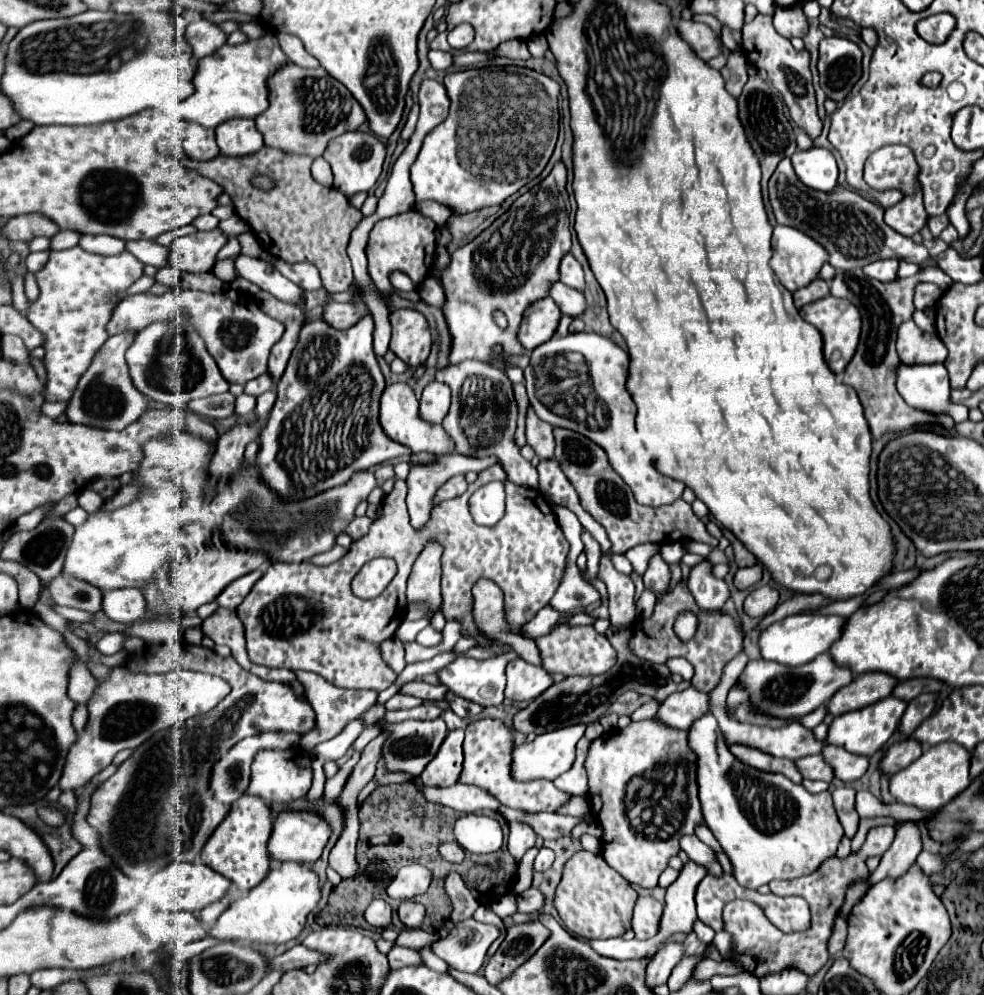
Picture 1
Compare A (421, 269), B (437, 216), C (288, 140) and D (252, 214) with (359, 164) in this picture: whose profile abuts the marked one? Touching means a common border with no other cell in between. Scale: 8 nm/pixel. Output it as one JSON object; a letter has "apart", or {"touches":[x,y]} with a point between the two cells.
{"A":"apart","B":"apart","C":{"touches":[335,137]},"D":{"touches":[340,191]}}

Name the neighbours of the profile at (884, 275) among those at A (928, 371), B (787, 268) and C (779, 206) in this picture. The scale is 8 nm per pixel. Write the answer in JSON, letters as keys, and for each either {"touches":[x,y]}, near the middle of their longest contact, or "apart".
{"A":"apart","B":"apart","C":{"touches":[882,259]}}

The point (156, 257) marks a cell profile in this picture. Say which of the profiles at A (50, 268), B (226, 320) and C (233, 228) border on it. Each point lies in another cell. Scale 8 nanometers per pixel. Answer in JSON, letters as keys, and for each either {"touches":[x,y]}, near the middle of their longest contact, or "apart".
{"A":{"touches":[134,256]},"B":"apart","C":"apart"}

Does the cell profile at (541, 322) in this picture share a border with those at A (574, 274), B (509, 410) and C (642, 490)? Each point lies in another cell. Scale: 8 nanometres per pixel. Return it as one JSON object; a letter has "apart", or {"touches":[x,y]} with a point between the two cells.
{"A":"apart","B":"apart","C":{"touches":[542,342]}}

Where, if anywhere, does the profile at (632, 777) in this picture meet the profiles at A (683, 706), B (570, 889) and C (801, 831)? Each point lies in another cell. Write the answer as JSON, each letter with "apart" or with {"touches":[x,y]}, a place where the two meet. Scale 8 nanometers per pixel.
{"A":{"touches":[670,725]},"B":{"touches":[611,867]},"C":{"touches":[696,776]}}

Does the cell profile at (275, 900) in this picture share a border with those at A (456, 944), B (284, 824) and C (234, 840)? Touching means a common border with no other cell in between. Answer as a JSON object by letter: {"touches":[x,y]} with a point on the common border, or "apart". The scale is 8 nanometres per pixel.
{"A":"apart","B":{"touches":[292,860]},"C":{"touches":[258,883]}}

